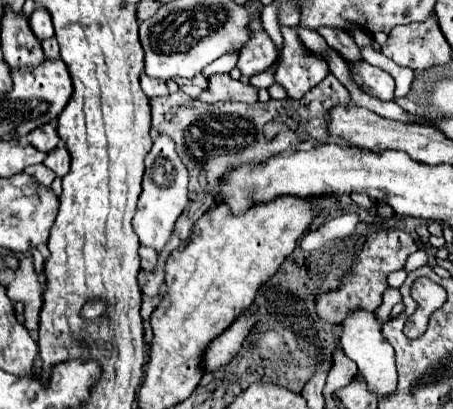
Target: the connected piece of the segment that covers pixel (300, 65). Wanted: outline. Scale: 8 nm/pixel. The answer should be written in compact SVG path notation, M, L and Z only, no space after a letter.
M281 25L281 35L283 49L275 81L287 89L287 97L301 99L309 89L319 85L331 71L319 55L307 51L297 33L297 27Z

